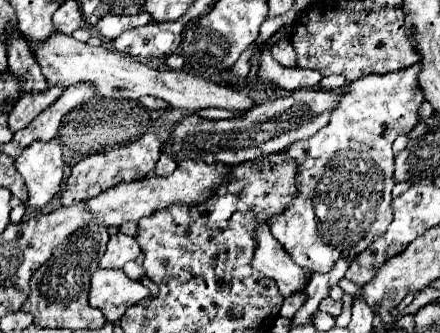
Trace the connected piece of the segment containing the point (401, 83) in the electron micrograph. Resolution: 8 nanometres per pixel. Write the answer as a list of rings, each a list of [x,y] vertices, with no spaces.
[[[418,63],[410,69],[386,75],[368,75],[354,83],[348,83],[348,91],[340,103],[332,109],[330,121],[324,129],[304,141],[280,151],[282,159],[292,159],[298,165],[298,193],[286,207],[286,213],[270,217],[268,227],[272,235],[284,245],[292,261],[312,273],[326,273],[338,259],[358,257],[372,241],[376,241],[394,215],[390,213],[392,189],[394,189],[394,151],[392,143],[398,135],[408,135],[418,123],[418,109],[424,101],[424,93],[418,87]]]

